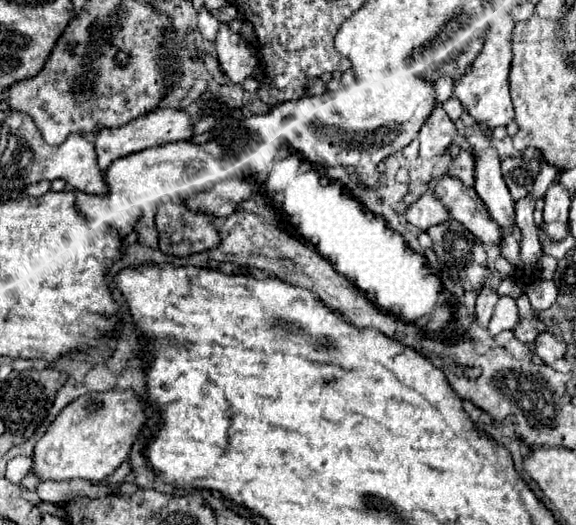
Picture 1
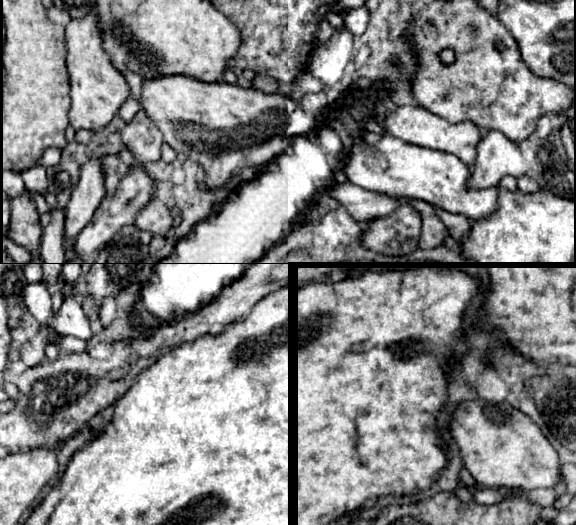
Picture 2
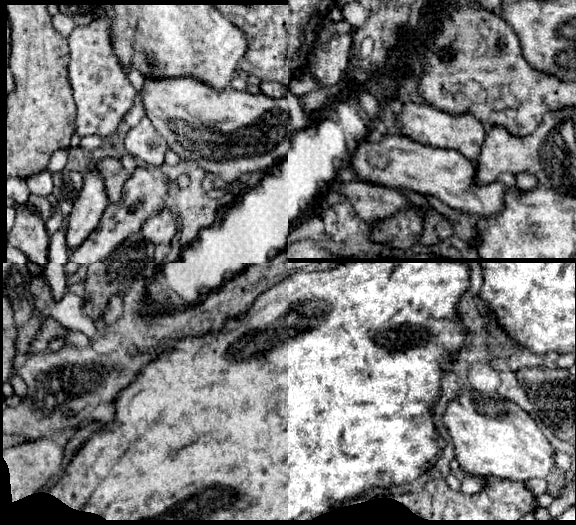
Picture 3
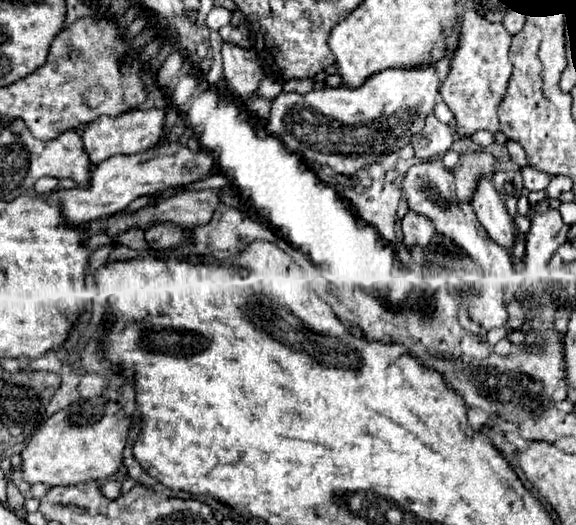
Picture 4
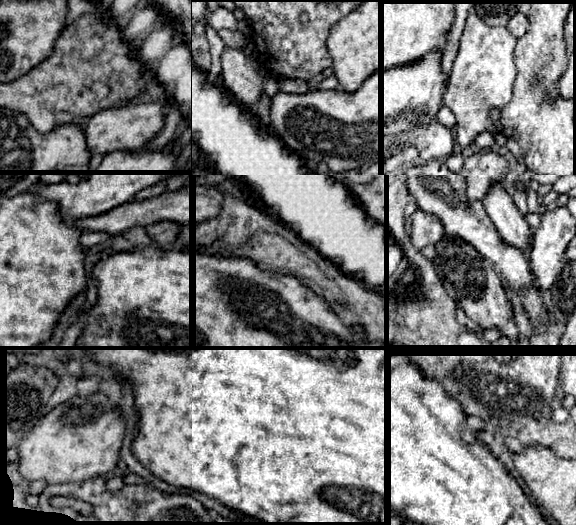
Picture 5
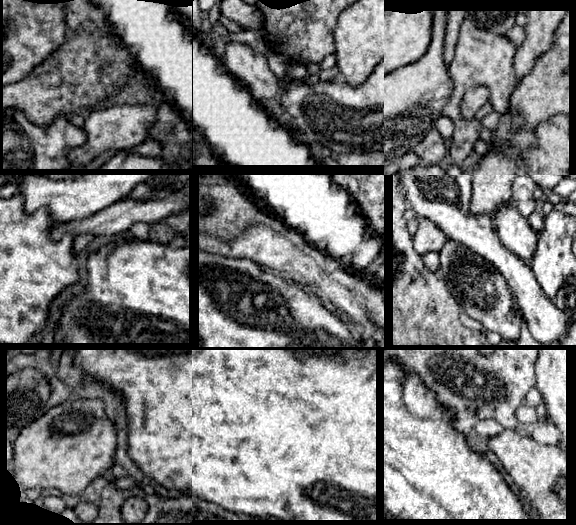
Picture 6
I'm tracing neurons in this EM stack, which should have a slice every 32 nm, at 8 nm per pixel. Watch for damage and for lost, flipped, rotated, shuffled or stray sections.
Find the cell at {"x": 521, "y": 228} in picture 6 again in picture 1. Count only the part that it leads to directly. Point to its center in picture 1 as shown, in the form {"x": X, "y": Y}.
{"x": 489, "y": 184}

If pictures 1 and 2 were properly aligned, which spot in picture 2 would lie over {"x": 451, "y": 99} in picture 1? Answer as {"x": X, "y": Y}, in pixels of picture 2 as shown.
{"x": 130, "y": 101}

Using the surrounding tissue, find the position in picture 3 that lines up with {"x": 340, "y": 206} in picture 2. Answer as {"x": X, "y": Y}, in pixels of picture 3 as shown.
{"x": 341, "y": 202}

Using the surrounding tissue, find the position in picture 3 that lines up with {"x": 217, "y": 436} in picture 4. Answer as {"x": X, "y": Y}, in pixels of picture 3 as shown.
{"x": 362, "y": 430}

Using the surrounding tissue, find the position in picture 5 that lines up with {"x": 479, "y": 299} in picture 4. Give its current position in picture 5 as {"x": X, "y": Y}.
{"x": 477, "y": 295}

